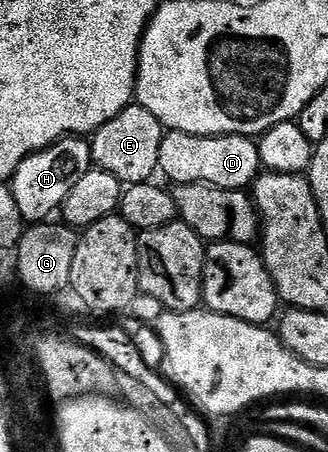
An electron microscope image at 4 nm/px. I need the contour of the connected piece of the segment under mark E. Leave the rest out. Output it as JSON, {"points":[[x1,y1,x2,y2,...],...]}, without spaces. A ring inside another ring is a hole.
{"points":[[136,103,129,105,92,134,93,164,103,171,111,171,111,175,126,186,152,182,153,172,156,174,159,169,159,147,163,147,166,132,165,126,151,115,151,111]]}

